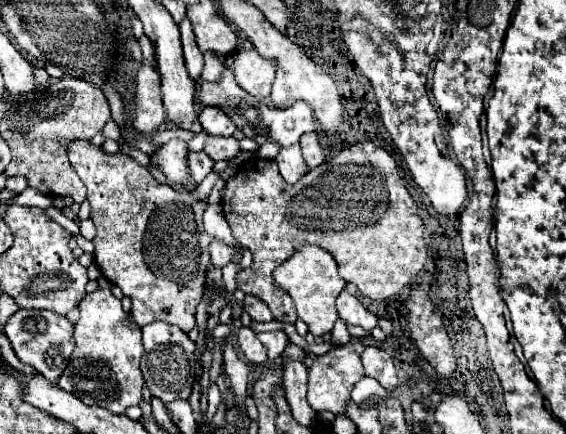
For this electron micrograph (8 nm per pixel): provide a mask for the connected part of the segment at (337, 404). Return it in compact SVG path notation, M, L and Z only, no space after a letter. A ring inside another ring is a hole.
M352 339L348 345L332 347L326 355L320 355L312 367L308 369L308 403L314 411L332 411L334 415L346 413L346 403L350 399L350 391L356 381L364 377L360 355L364 351L364 345L358 339Z

